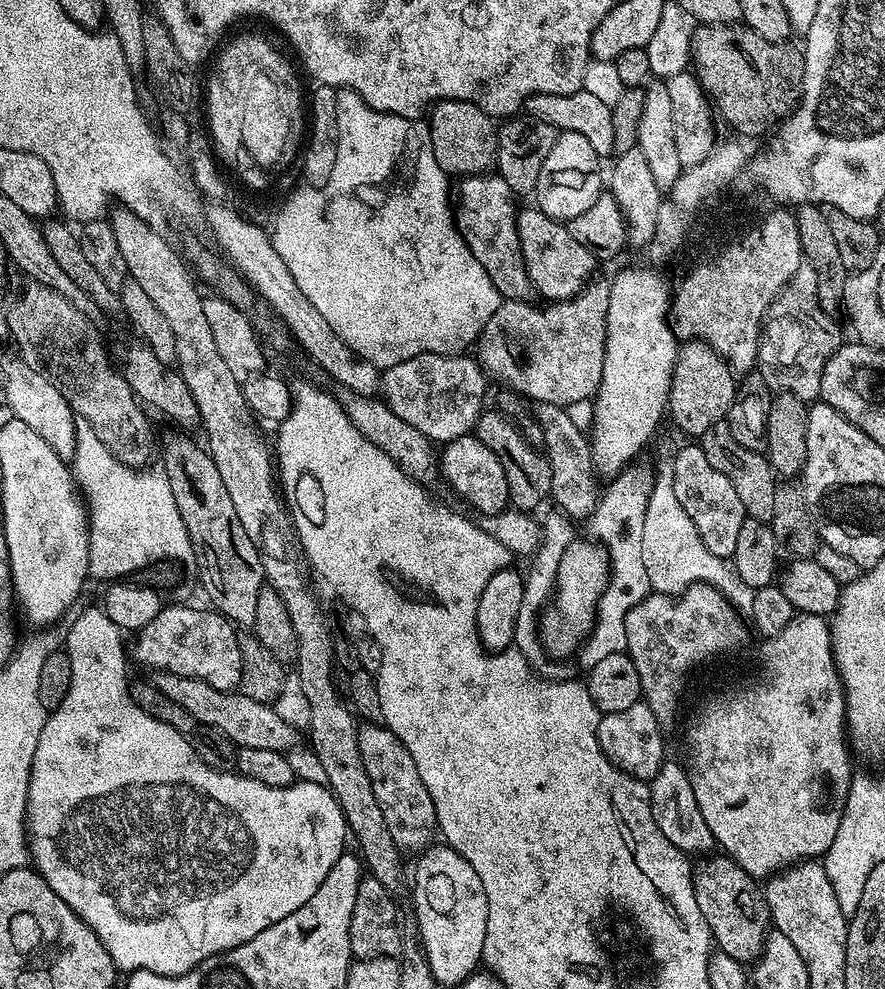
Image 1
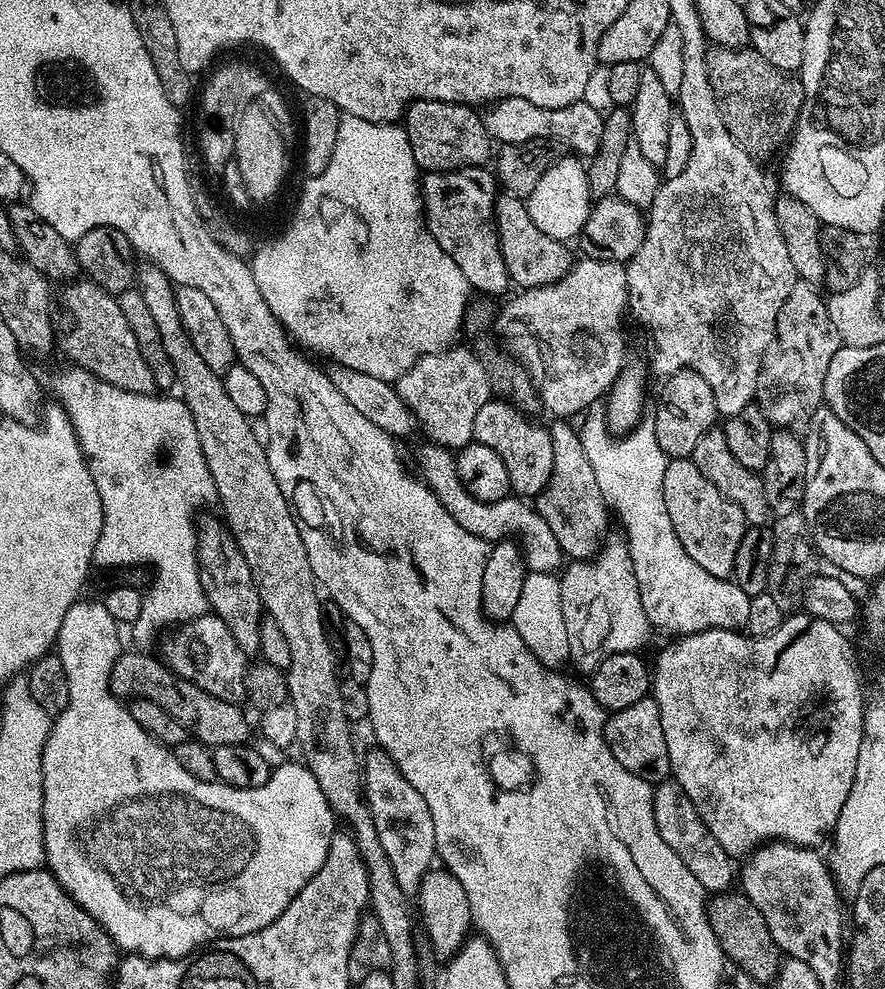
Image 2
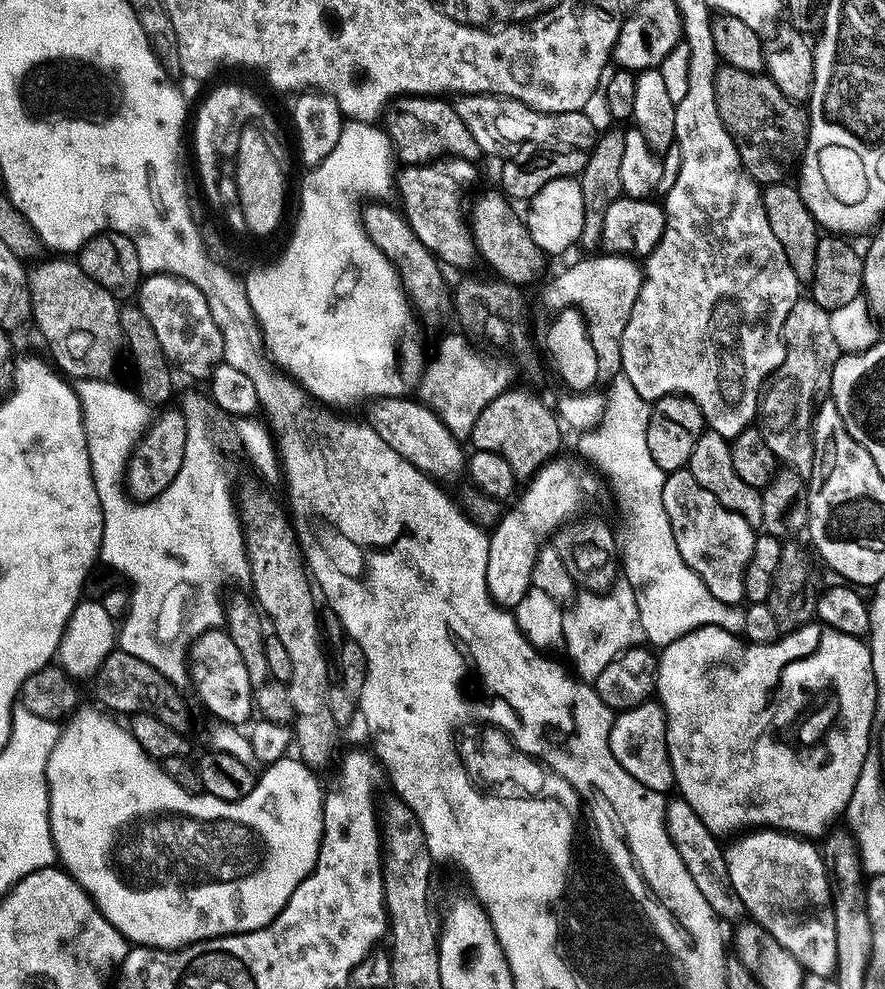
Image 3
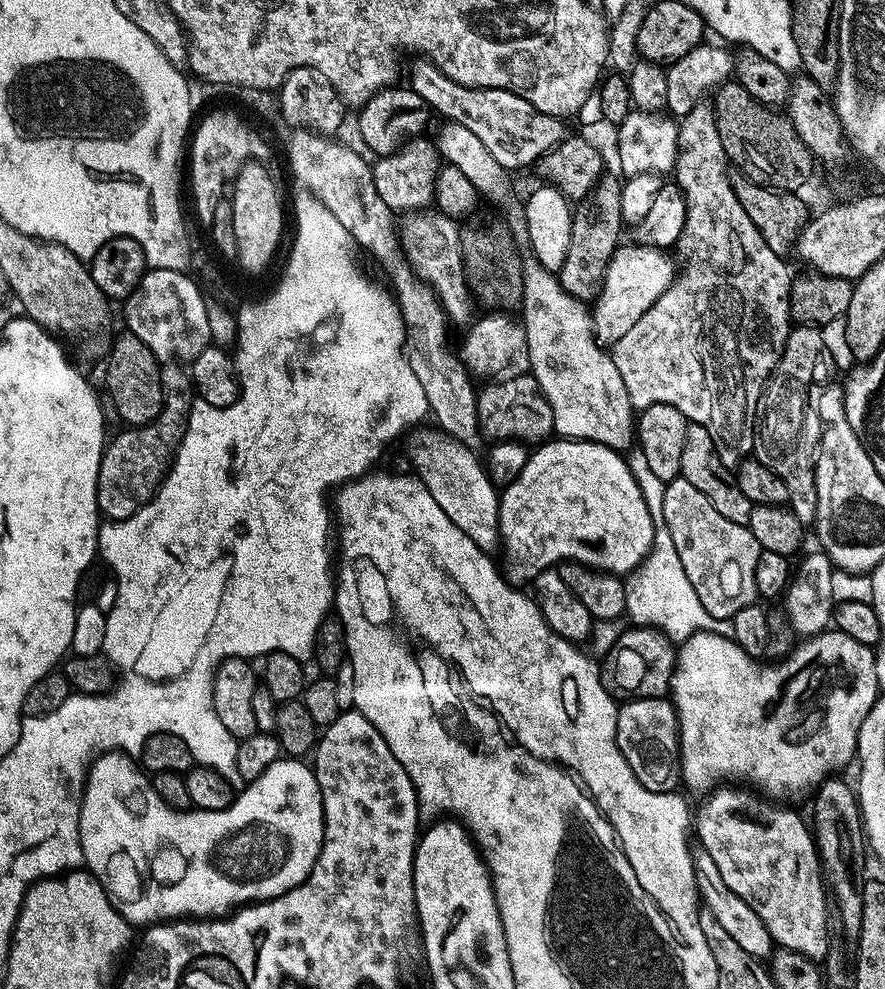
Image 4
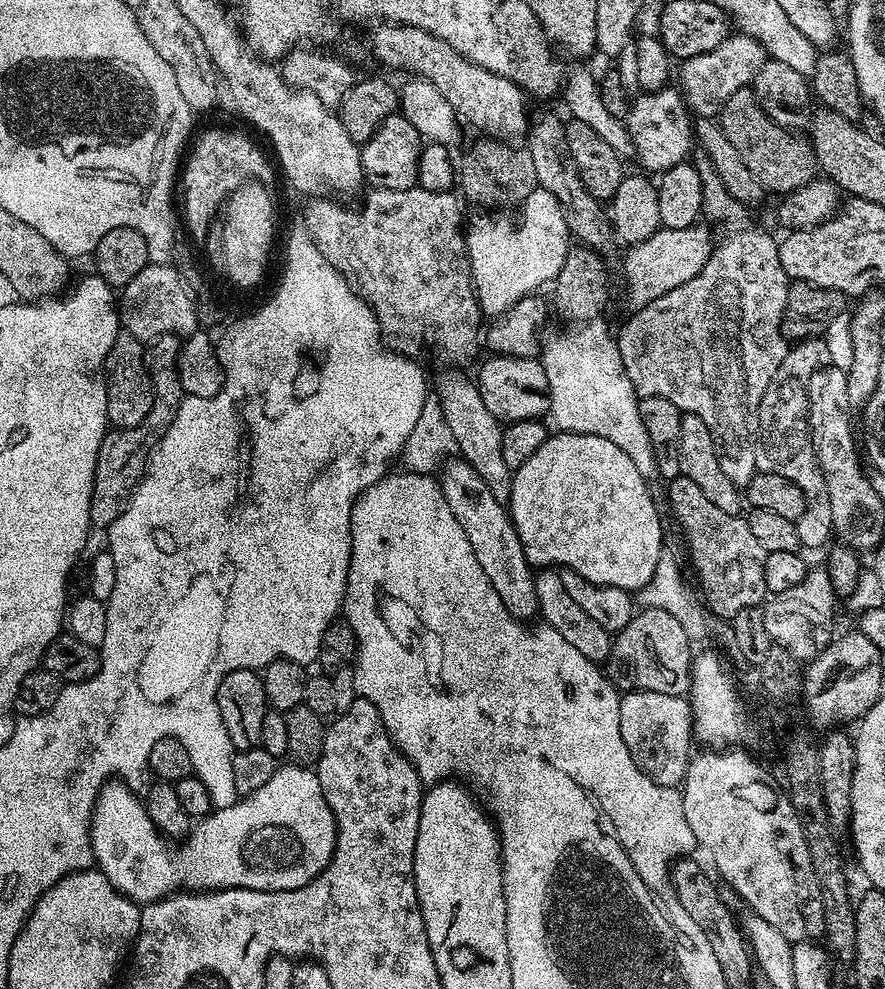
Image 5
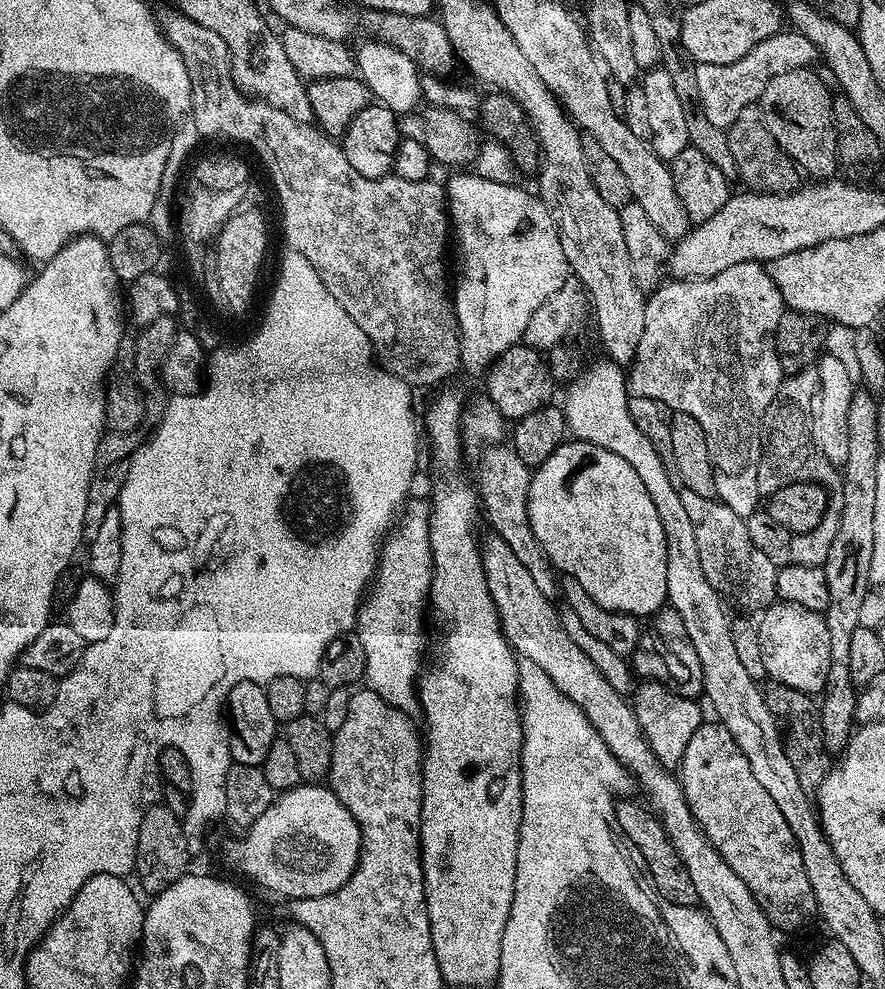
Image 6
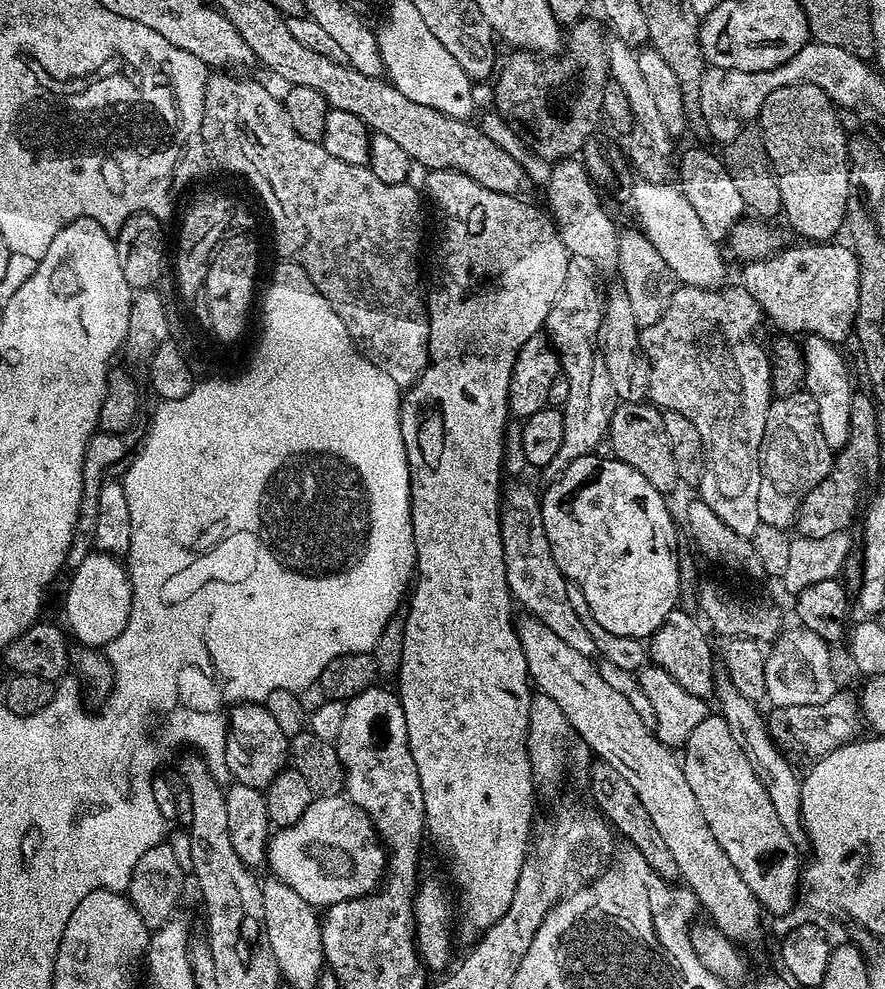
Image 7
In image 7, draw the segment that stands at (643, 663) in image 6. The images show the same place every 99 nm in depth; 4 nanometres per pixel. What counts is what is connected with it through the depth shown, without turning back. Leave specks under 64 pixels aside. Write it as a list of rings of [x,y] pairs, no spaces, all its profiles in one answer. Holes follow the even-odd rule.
[[[683,610],[671,612],[666,622],[662,622],[662,626],[658,626],[656,633],[647,641],[648,655],[651,663],[666,670],[666,674],[670,674],[678,686],[683,686],[689,694],[694,694],[694,698],[708,700],[711,692],[713,695],[718,688],[718,660],[714,655],[714,646],[712,648],[704,633],[705,625],[700,620],[699,622]]]

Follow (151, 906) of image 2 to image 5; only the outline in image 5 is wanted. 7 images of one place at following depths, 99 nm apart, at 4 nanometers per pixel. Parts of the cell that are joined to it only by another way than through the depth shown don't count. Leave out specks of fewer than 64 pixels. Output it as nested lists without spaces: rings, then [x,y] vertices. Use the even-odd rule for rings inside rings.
[[[308,766],[287,767],[277,767],[276,773],[270,778],[270,782],[266,782],[266,786],[262,786],[262,790],[237,799],[234,806],[215,809],[203,817],[179,845],[180,856],[184,860],[176,860],[173,864],[168,860],[175,858],[175,850],[168,848],[169,841],[157,831],[137,793],[123,782],[105,784],[96,799],[96,808],[92,811],[92,856],[95,867],[123,896],[128,896],[141,906],[152,904],[155,900],[163,900],[165,896],[171,896],[181,890],[245,888],[277,892],[298,890],[306,886],[323,874],[328,863],[332,861],[336,849],[336,823],[330,806],[326,806],[326,798],[322,794],[322,786],[315,771]],[[264,824],[284,824],[298,830],[302,834],[304,848],[238,848],[252,828]]]

